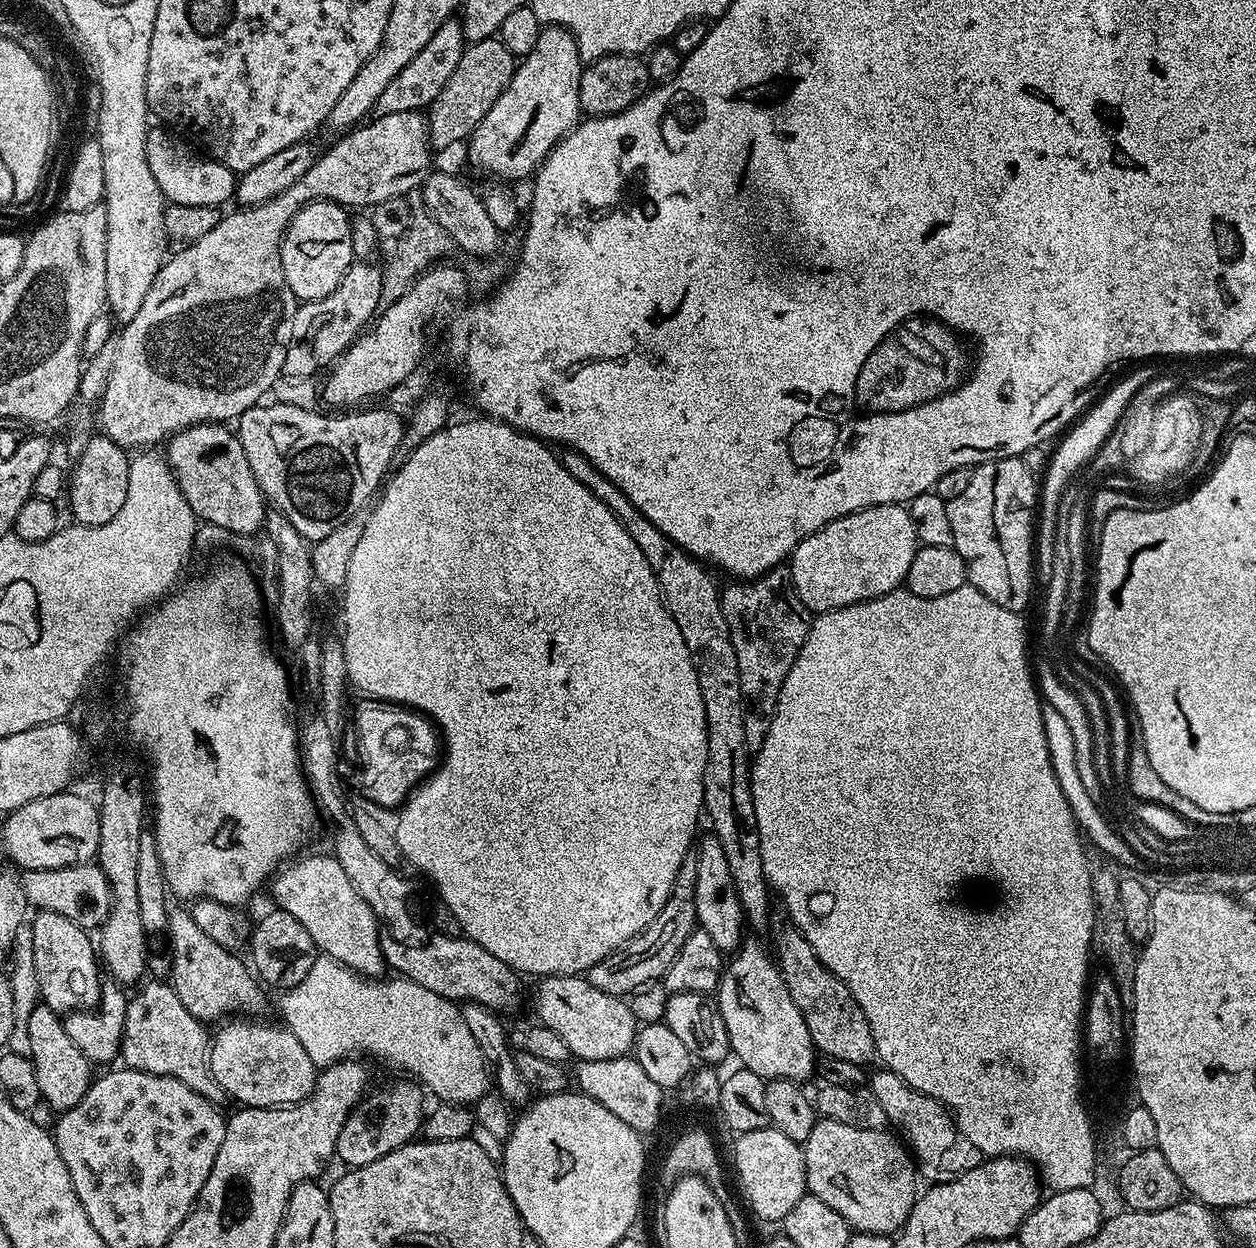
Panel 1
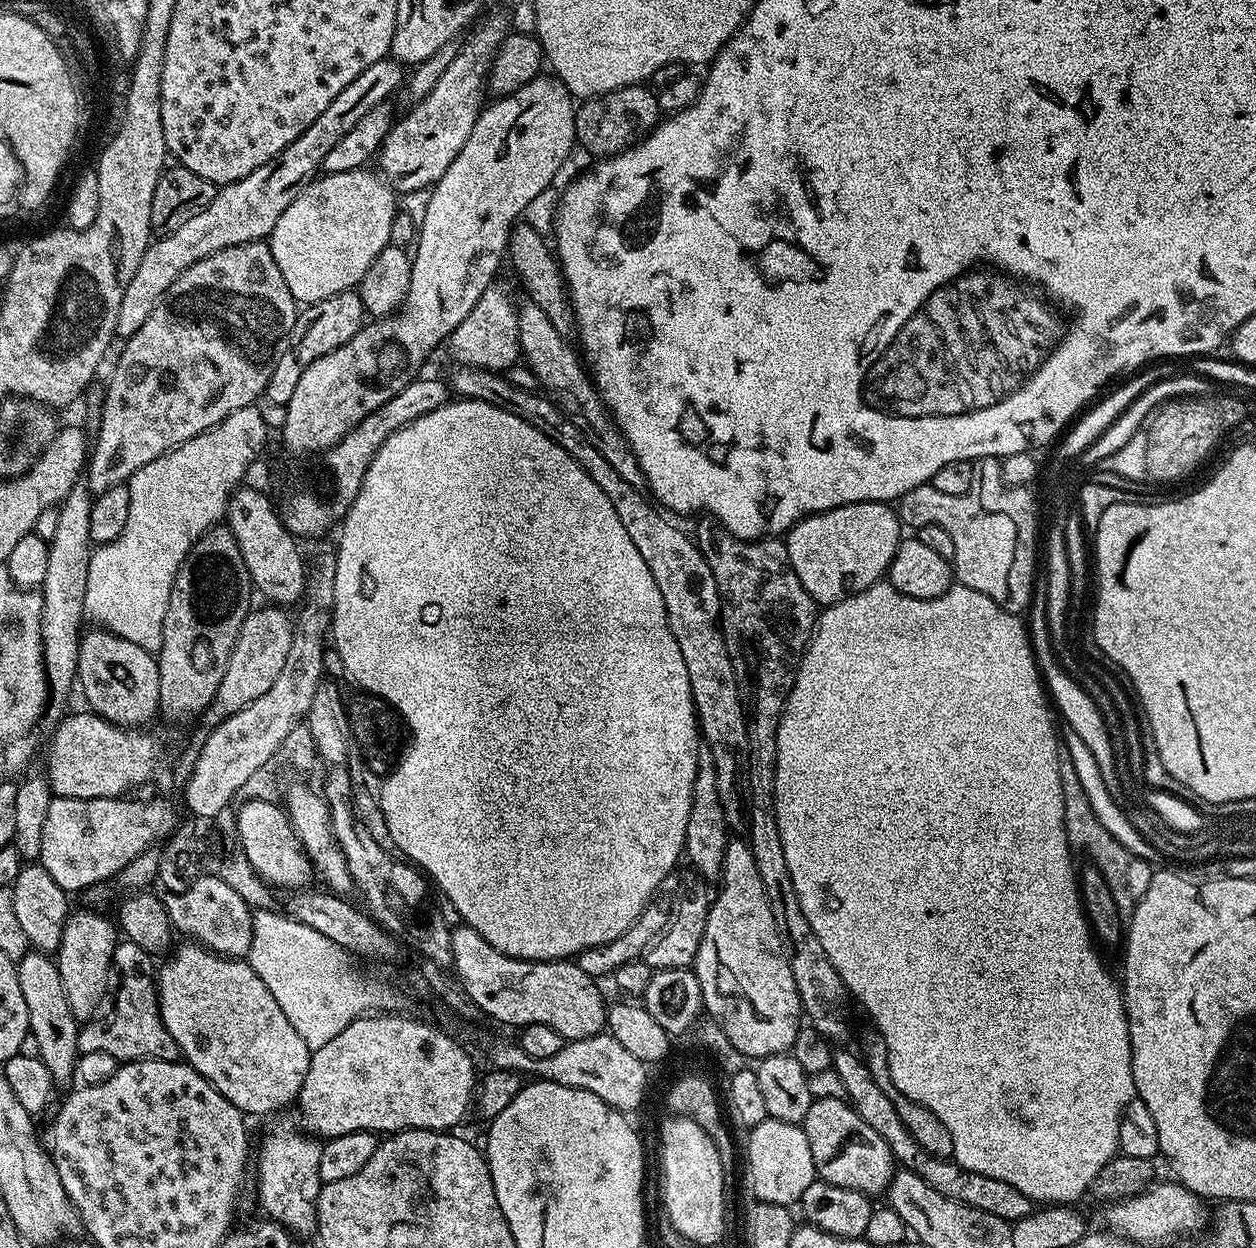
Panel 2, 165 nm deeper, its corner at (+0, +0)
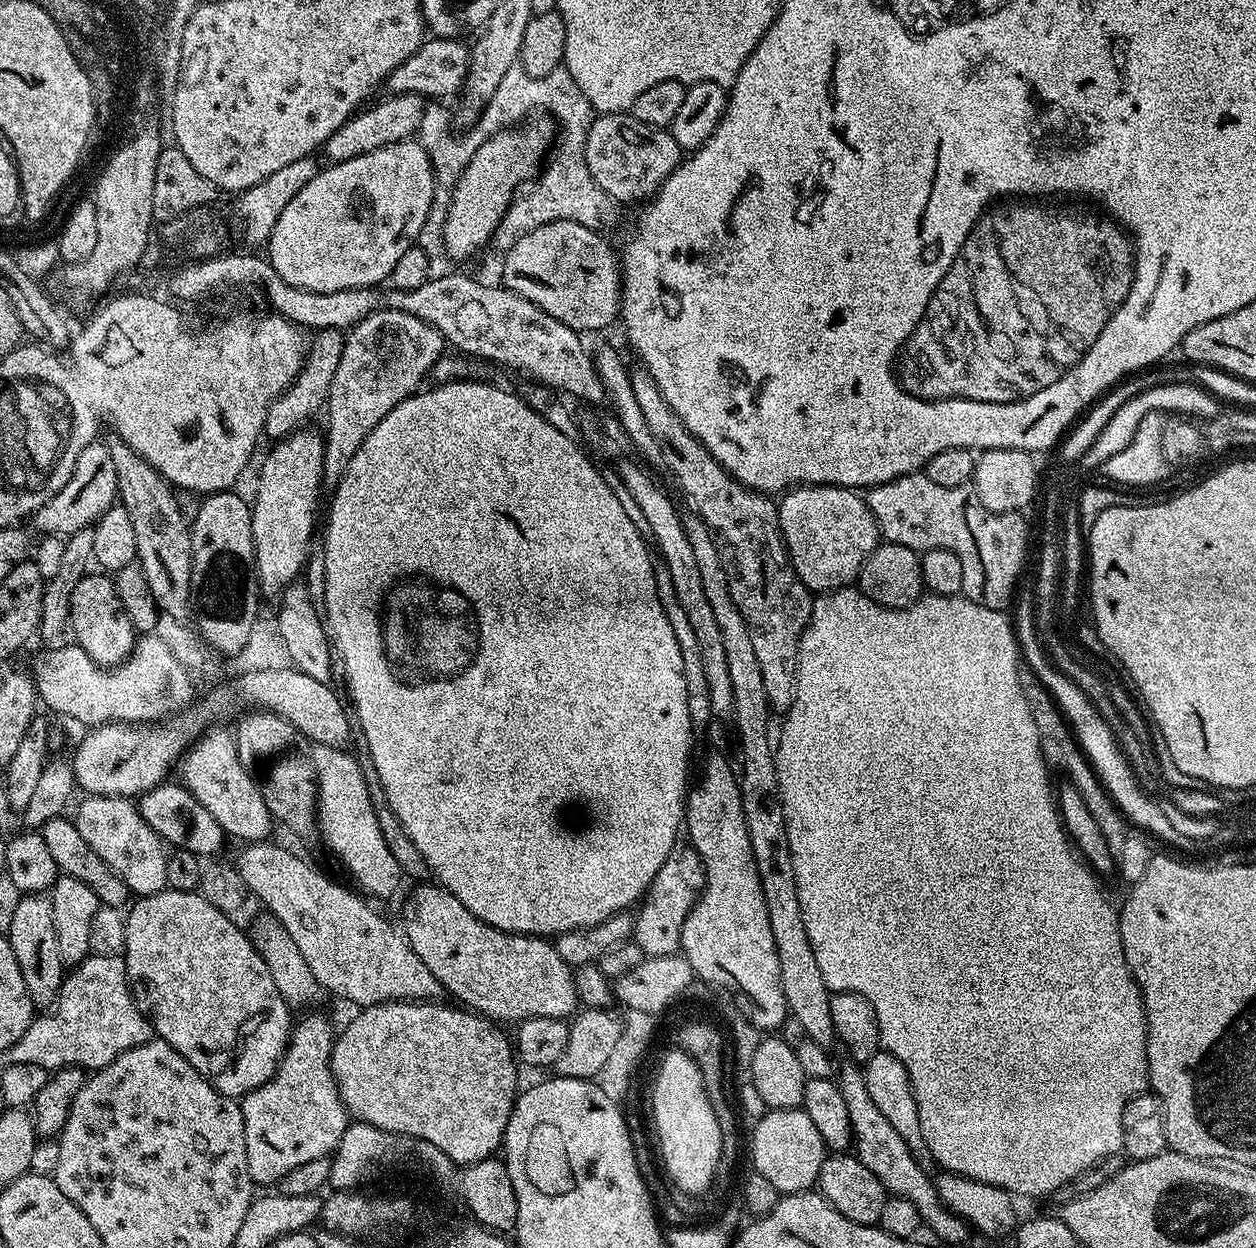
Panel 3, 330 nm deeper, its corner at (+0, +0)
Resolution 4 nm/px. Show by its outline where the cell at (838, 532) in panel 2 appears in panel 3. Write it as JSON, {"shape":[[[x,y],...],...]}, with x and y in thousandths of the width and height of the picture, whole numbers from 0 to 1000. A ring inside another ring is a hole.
{"shape":[[[642,388],[634,389],[630,393],[625,393],[620,398],[619,409],[621,411],[621,427],[624,429],[624,437],[627,439],[627,446],[631,448],[631,453],[637,466],[650,476],[664,474],[667,471],[676,470],[684,462],[685,455],[689,450],[691,445],[697,441],[698,436],[701,435],[702,433],[699,421],[696,418],[696,412],[693,412],[693,409],[691,408],[690,400],[684,393],[678,391],[667,391],[664,388]]]}

